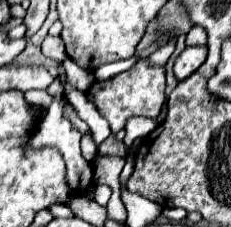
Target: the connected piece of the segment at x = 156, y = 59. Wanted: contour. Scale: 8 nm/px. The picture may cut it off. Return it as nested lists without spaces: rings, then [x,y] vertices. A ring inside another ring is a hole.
[[[173,34],[168,44],[161,48],[158,48],[154,53],[148,56],[146,60],[153,65],[161,66],[166,64],[166,62],[175,50],[176,41],[177,36]]]

